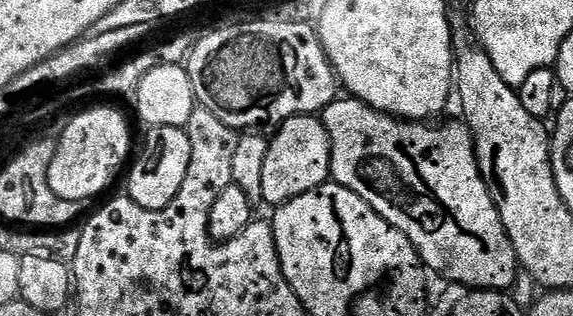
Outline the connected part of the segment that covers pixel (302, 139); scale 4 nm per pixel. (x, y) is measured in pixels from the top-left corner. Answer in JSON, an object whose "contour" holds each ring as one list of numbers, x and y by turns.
{"contour":[[315,116,290,118,269,138,269,153,261,179,263,202,278,208,283,203,322,186,331,178,331,141,322,121]]}

